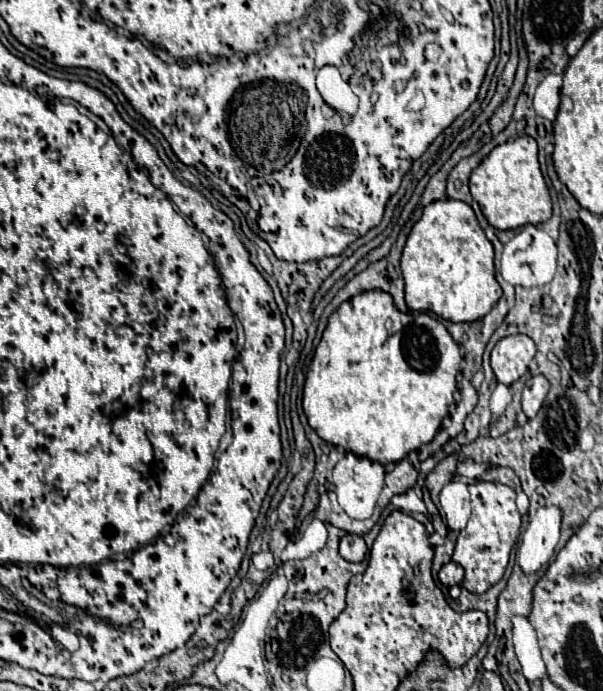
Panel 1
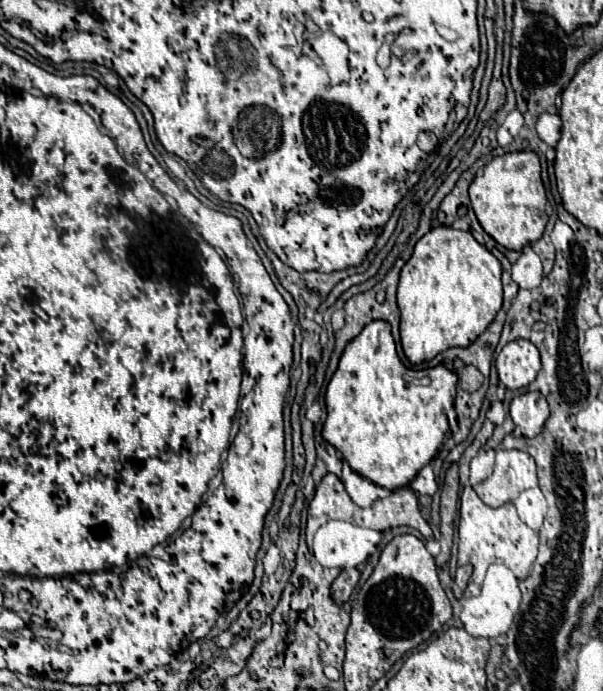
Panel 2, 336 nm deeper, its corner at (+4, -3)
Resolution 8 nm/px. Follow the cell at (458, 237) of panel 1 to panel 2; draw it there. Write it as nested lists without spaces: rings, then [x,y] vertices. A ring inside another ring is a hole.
[[[435,227],[415,245],[397,287],[401,347],[411,365],[431,361],[449,347],[469,347],[503,305],[501,263],[469,231]]]

